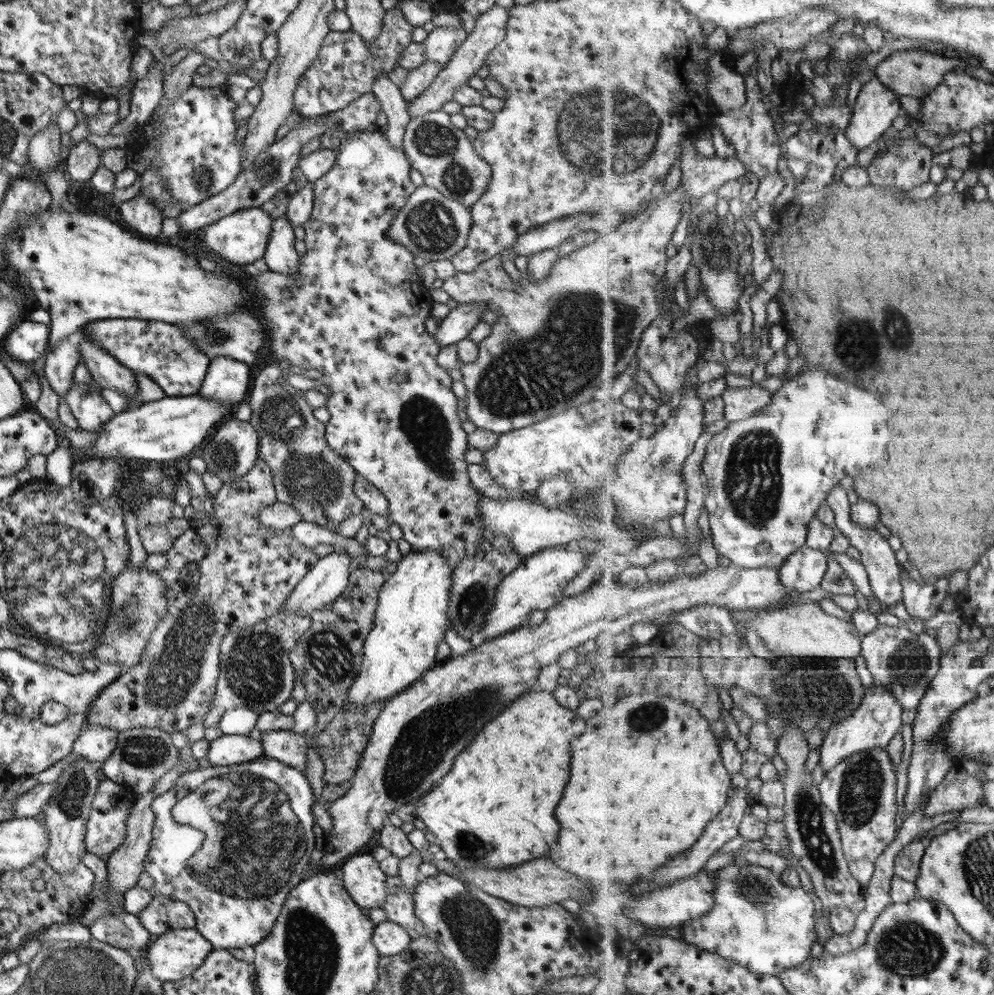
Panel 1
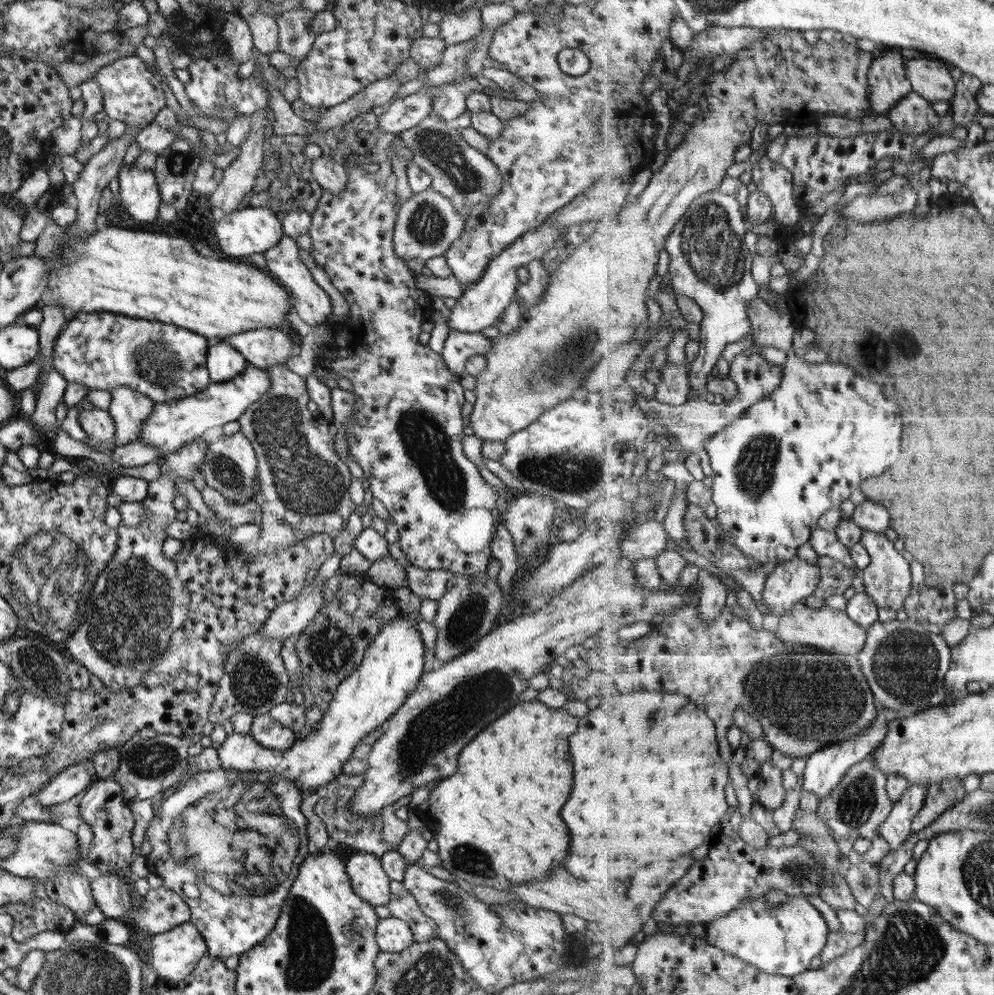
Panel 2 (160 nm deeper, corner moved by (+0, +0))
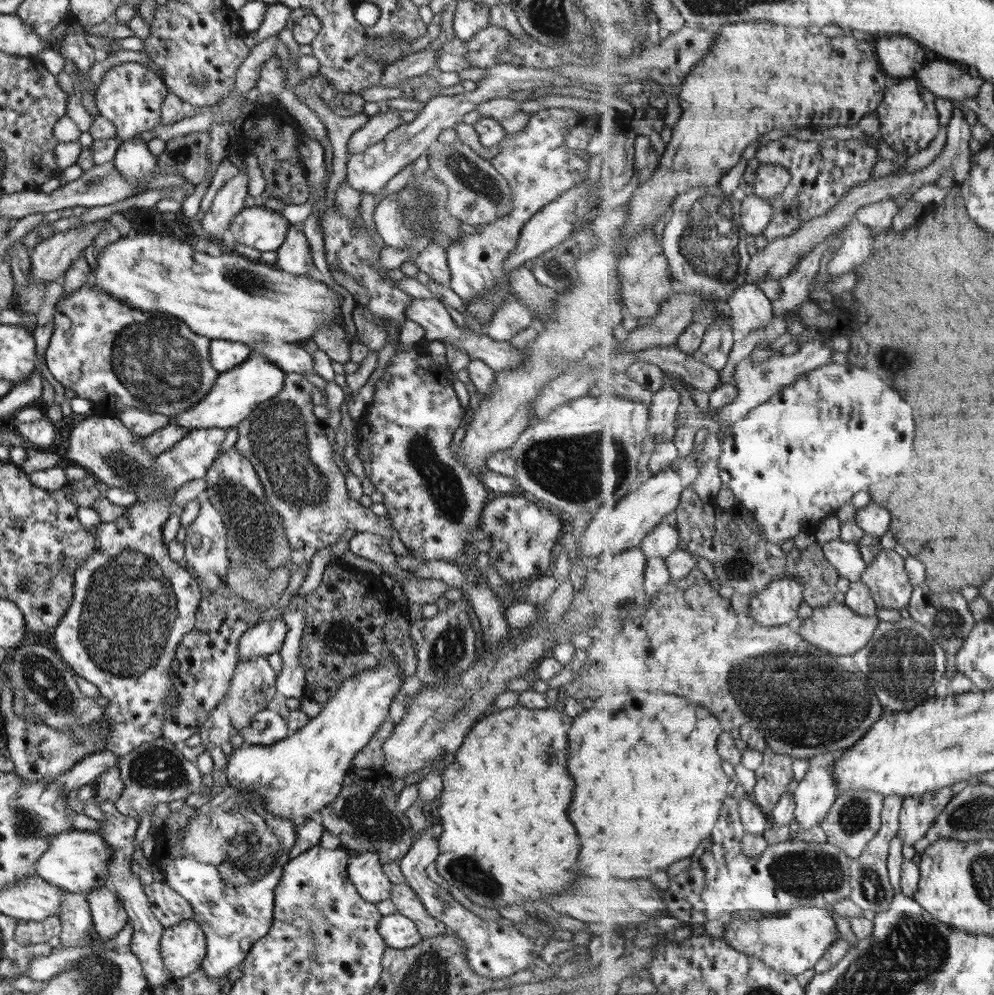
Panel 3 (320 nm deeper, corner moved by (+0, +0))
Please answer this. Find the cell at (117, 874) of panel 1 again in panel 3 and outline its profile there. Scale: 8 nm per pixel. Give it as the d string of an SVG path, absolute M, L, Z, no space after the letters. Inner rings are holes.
M106 885L90 890L86 895L89 913L91 913L91 931L101 944L110 941L126 924L127 917L120 901Z

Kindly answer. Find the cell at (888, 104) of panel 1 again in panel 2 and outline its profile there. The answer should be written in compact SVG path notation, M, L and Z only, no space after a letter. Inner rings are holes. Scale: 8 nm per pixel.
M899 49L882 52L870 65L867 88L872 110L887 115L891 107L913 92L906 69L907 58Z

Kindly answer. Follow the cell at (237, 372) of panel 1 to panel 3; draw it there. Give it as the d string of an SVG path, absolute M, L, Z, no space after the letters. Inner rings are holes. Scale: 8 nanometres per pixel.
M215 339L210 340L208 351L210 365L218 374L241 364L251 353L246 344Z

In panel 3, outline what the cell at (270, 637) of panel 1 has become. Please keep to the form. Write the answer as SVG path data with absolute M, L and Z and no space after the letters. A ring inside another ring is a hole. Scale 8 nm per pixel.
M257 656L249 660L239 660L235 665L228 690L218 705L205 716L203 724L198 726L197 737L205 751L211 752L214 747L227 742L240 728L247 726L257 712L265 709L273 698L276 692L274 685L276 674L269 667L266 657Z

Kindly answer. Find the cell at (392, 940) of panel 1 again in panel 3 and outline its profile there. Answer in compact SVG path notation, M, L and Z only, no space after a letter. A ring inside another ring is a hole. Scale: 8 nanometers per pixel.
M397 913L383 916L379 920L377 933L383 944L395 951L410 948L421 940L415 924Z

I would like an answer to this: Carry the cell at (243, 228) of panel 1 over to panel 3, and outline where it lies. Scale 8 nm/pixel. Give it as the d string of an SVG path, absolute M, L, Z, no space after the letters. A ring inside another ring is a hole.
M263 206L246 207L230 220L225 246L242 244L259 252L276 251L285 239L288 225L281 212Z

